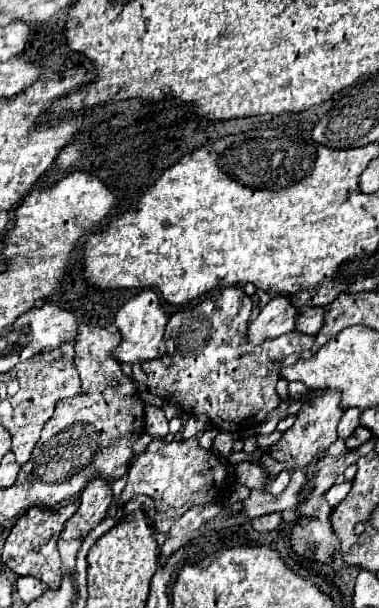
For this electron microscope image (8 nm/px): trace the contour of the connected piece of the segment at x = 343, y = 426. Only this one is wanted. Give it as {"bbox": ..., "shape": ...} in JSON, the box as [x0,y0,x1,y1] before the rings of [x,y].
{"bbox":[338,408,360,440],"shape":[[[358,408],[346,410],[346,412],[342,414],[340,422],[338,422],[338,436],[346,440],[350,434],[354,434],[354,430],[360,426],[358,418],[360,418],[360,410],[358,410]]]}

